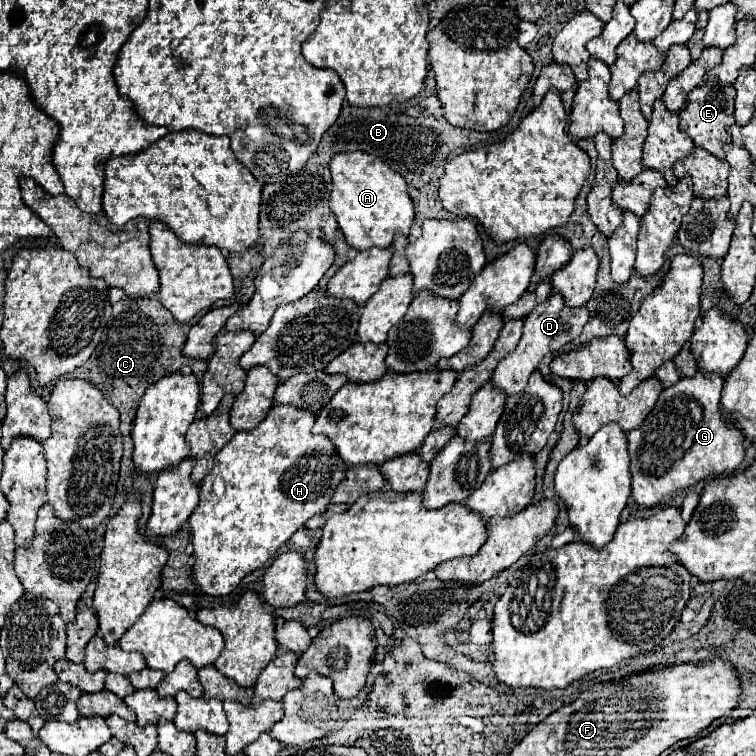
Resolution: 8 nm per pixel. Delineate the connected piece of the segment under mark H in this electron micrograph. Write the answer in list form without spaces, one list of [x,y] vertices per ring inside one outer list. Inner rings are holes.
[[[274,405],[270,409],[270,413],[266,415],[266,419],[254,429],[254,431],[240,431],[236,433],[228,445],[216,453],[214,457],[214,467],[212,471],[206,475],[206,479],[202,481],[200,485],[200,503],[198,507],[194,509],[194,513],[190,515],[188,519],[188,525],[190,525],[190,537],[192,537],[192,545],[194,545],[194,567],[192,567],[192,581],[194,585],[198,585],[206,595],[228,595],[248,573],[260,569],[266,565],[266,561],[300,529],[304,527],[304,523],[314,517],[314,515],[320,515],[326,511],[328,503],[330,503],[330,497],[334,493],[334,489],[340,485],[340,481],[344,479],[344,473],[346,473],[346,467],[344,463],[340,463],[340,459],[336,459],[336,449],[332,447],[332,441],[326,439],[326,435],[312,435],[312,425],[314,425],[314,415],[310,411],[304,411],[304,409],[296,409],[292,405]],[[216,477],[220,477],[220,481],[224,484],[214,484]]]

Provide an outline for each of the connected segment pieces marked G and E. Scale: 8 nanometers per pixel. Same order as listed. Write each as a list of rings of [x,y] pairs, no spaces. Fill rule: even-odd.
[[[698,371],[694,377],[684,377],[672,387],[664,389],[658,397],[654,409],[644,419],[640,429],[628,433],[628,453],[630,453],[630,473],[632,473],[632,499],[640,507],[658,505],[664,497],[684,491],[698,481],[726,477],[738,469],[744,459],[744,435],[736,431],[736,427],[728,427],[728,423],[720,415],[720,391],[724,379],[720,375],[708,375]]]
[[[704,81],[700,87],[696,87],[690,95],[690,99],[680,109],[680,129],[692,137],[696,147],[702,147],[716,155],[718,159],[724,159],[724,145],[728,143],[726,127],[734,125],[734,87],[712,87],[708,81]]]

